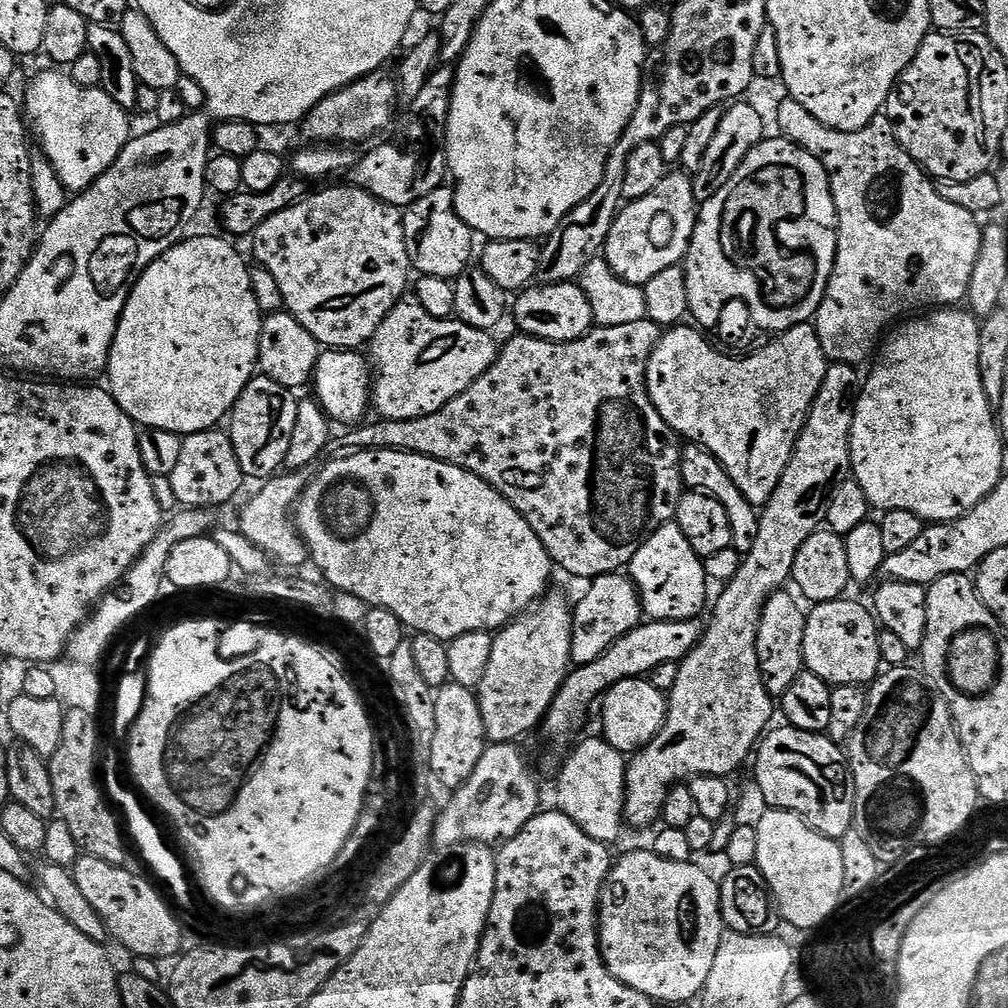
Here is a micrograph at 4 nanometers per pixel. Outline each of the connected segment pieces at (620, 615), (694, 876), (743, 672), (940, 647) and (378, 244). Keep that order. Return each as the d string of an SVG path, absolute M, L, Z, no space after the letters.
M611 572L597 576L591 581L589 588L592 589L580 601L575 601L572 609L570 654L572 663L576 666L594 662L606 650L610 650L610 646L614 646L618 638L634 630L642 622L640 594L627 575Z
M651 850L645 852L628 852L624 857L617 859L608 871L608 880L604 883L604 891L600 893L600 911L598 913L598 927L600 930L600 953L606 962L606 966L620 982L646 994L657 1005L660 1004L684 1004L692 1000L696 995L704 992L706 982L710 978L710 969L714 967L714 958L718 958L718 946L726 931L724 919L720 913L720 886L714 879L711 880L696 862L683 864L682 862L670 862L666 858L657 856Z
M829 363L826 378L822 378L822 386L814 398L812 409L808 411L808 420L804 423L804 429L796 443L796 453L786 466L786 474L782 474L782 482L760 512L758 539L754 541L754 547L741 559L738 574L734 574L734 578L723 585L724 593L717 598L716 605L715 600L711 605L712 617L706 620L704 634L698 646L694 646L688 657L679 663L678 682L674 682L672 691L667 693L668 713L662 730L658 730L654 739L627 761L624 818L629 829L648 828L655 820L659 821L666 798L681 782L687 782L693 776L731 777L731 772L736 772L743 766L744 759L753 755L754 749L769 731L773 723L771 720L774 697L768 693L762 682L760 659L756 649L762 610L769 596L781 591L791 581L794 558L798 558L802 542L806 542L810 534L825 527L834 490L838 490L838 486L842 486L842 482L852 476L850 438L856 403L862 387L860 372L861 369L854 364Z
M951 572L927 585L927 590L926 638L918 649L918 656L924 675L935 678L944 674L944 652L948 652L948 640L959 641L963 632L968 632L971 628L981 630L986 624L995 622L996 616L982 602L971 575Z
M345 186L345 188L324 188L321 192L314 193L313 196L312 193L305 195L303 200L290 205L286 210L278 210L278 214L274 214L274 218L266 218L266 222L262 222L262 226L258 226L258 230L252 233L250 243L252 243L253 256L251 256L251 259L253 261L256 259L255 263L259 267L270 270L271 276L278 282L278 290L282 290L285 309L325 349L356 350L361 347L359 344L367 345L371 341L372 335L378 330L378 326L386 318L386 314L390 314L390 310L395 304L399 304L405 295L404 287L408 284L410 265L408 263L408 255L406 254L404 217L401 209L395 208L393 204L382 202L370 194L366 194L366 190L361 188L353 188L351 186Z

